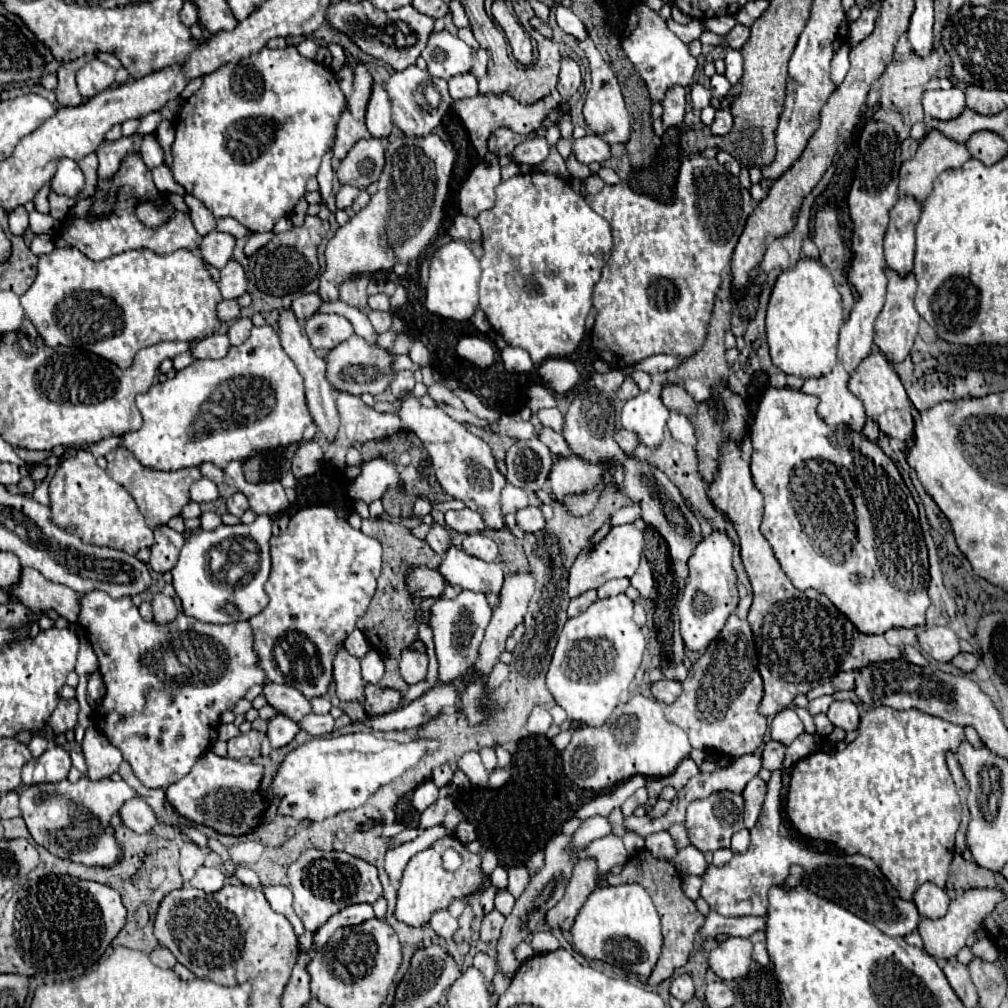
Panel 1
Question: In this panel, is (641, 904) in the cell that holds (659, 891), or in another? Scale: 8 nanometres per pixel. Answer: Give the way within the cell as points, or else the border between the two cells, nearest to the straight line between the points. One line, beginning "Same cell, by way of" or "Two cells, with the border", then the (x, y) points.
Two cells, with the border (605, 883), (611, 886), (635, 883), (647, 890), (649, 896), (653, 899), (662, 924), (664, 942), (660, 956)

